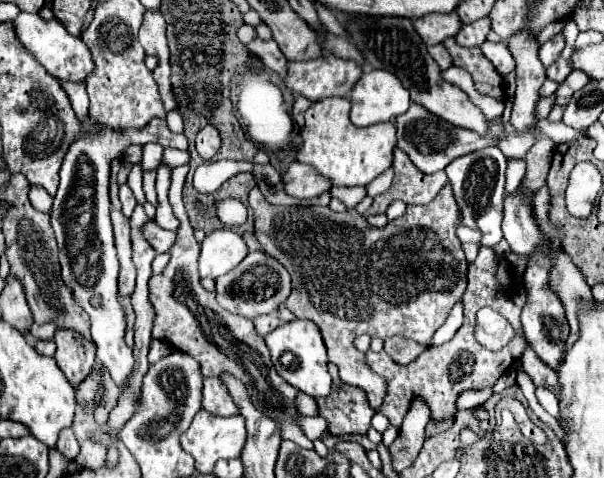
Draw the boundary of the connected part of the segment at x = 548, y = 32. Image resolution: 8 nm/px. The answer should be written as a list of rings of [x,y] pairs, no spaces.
[[[556,21],[556,23],[552,23],[552,25],[548,25],[540,35],[538,35],[538,45],[544,45],[548,39],[552,39],[554,35],[558,35],[560,31],[562,31],[562,27],[564,27],[564,21]]]

